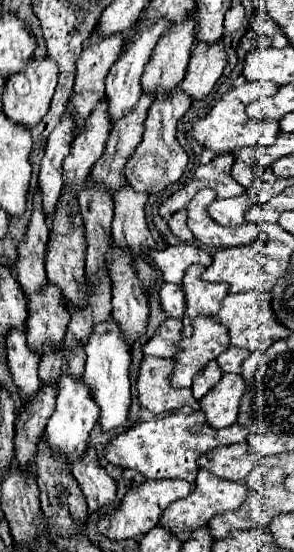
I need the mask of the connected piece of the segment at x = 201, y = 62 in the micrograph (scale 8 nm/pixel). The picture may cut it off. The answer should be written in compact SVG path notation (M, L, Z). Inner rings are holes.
M200 41L192 49L188 71L180 87L192 99L204 99L220 79L226 67L226 59L228 57L224 51L224 41L216 41L216 43Z

